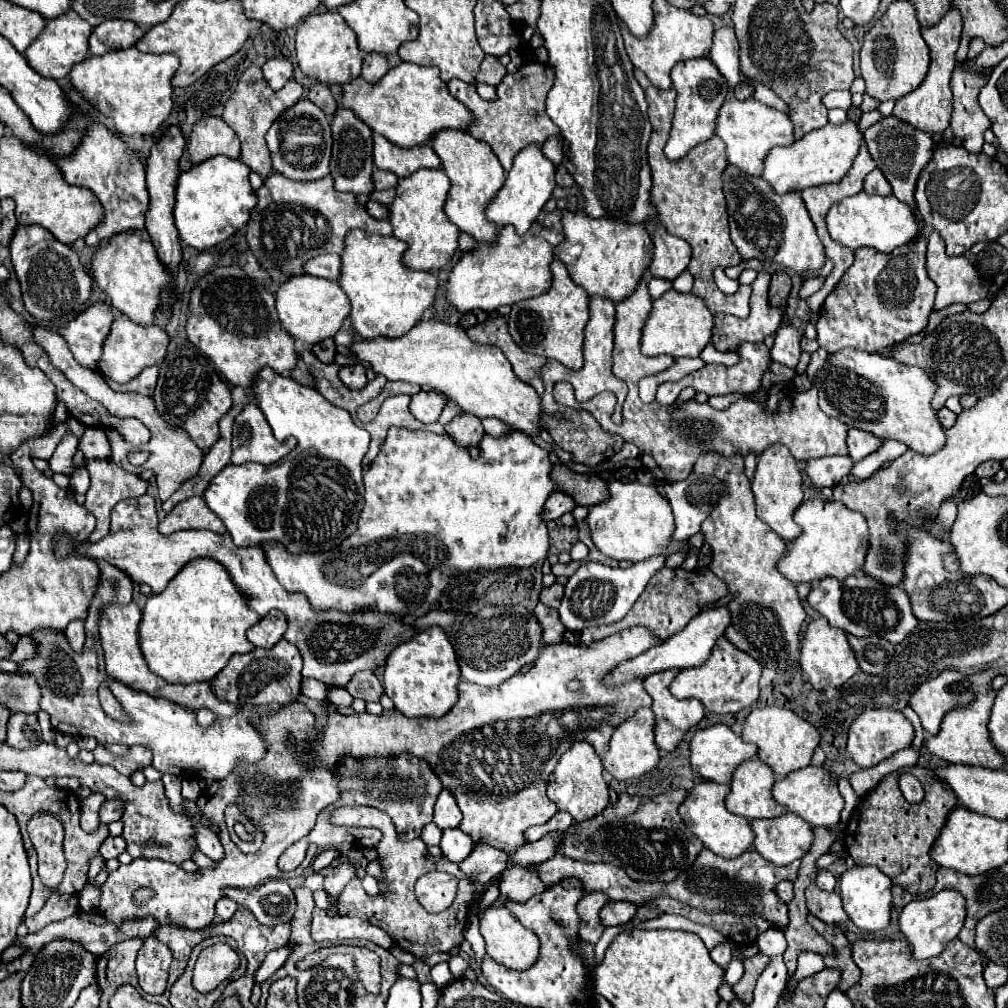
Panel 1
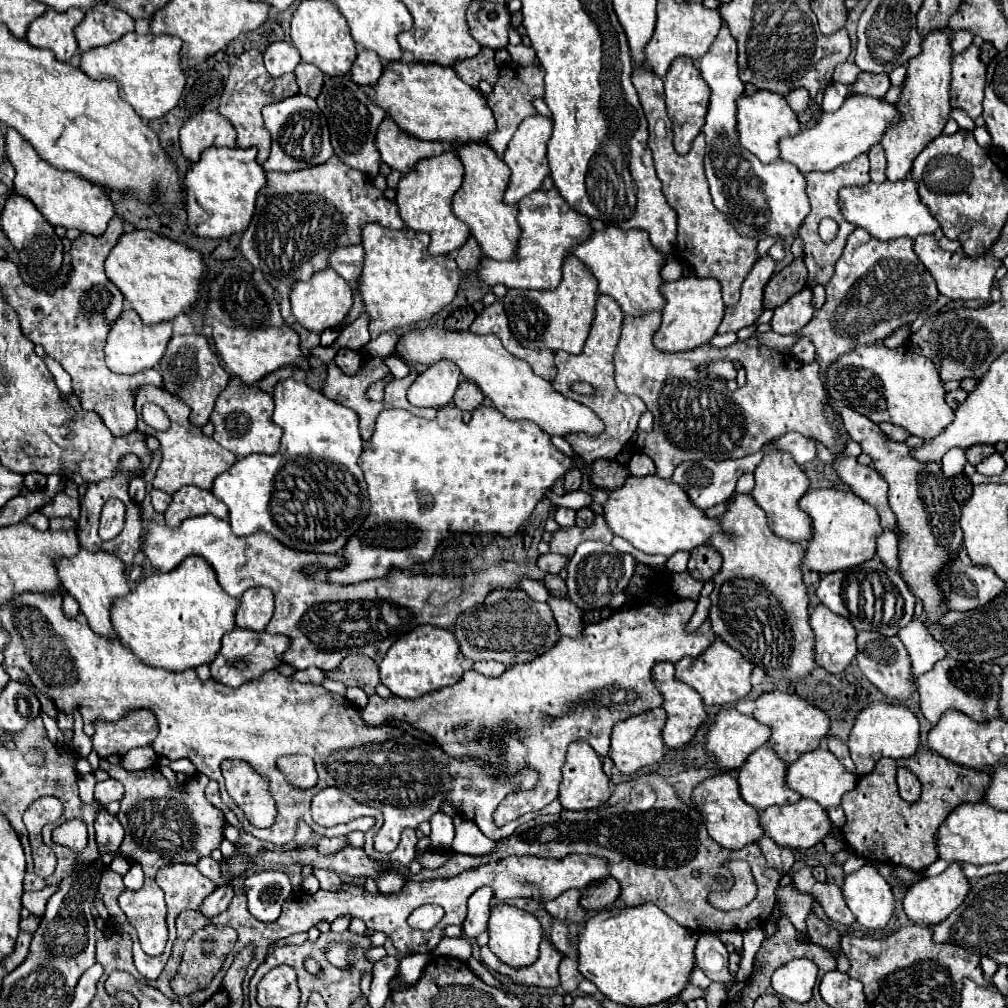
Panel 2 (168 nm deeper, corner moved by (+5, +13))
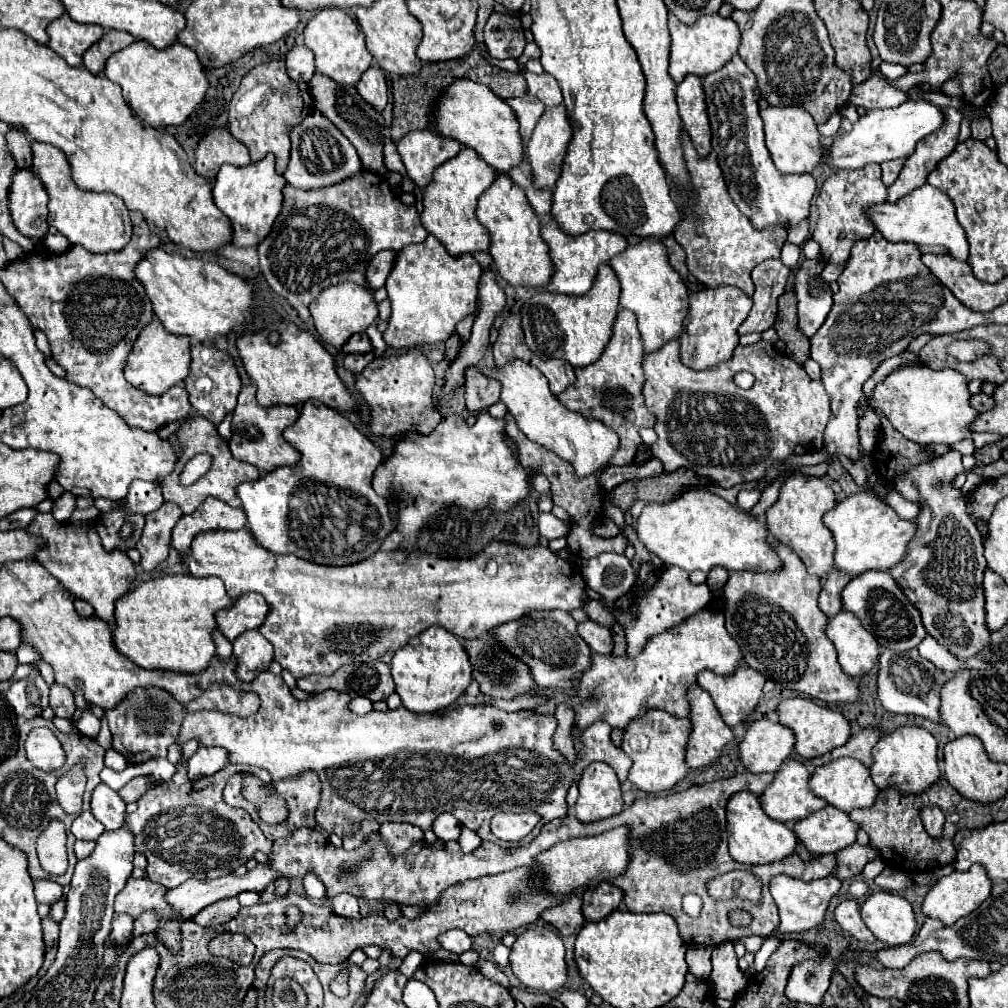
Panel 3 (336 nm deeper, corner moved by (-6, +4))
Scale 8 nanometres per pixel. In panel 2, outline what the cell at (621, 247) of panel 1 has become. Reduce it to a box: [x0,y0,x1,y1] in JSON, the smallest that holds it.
[572,227,666,317]

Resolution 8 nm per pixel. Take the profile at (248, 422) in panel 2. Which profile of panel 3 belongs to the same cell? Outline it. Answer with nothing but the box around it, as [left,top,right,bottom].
[229,386,299,472]

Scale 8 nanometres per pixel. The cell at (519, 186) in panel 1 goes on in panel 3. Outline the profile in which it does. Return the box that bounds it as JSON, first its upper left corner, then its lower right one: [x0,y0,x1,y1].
[527,106,571,190]

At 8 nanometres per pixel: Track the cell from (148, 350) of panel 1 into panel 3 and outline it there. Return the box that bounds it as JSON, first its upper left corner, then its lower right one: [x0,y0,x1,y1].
[125,318,189,394]

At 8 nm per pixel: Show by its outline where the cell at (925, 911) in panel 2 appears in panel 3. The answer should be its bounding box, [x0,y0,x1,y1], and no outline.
[923,864,991,926]

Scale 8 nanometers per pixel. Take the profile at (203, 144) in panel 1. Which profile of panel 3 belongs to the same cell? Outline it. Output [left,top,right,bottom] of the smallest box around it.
[195,128,251,180]

